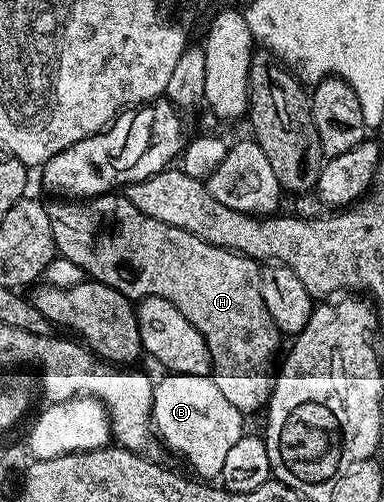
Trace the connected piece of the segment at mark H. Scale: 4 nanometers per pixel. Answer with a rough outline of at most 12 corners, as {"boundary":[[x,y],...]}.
{"boundary":[[114,191],[46,205],[55,250],[200,331],[244,415],[280,332],[259,262]]}

